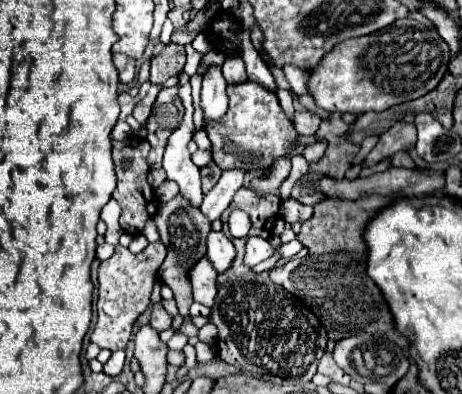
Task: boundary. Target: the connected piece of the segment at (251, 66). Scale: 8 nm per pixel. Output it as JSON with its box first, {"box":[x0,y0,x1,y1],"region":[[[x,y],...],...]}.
{"box":[242,29,276,91],"region":[[[242,29],[242,41],[244,41],[244,65],[246,65],[246,71],[248,71],[248,81],[254,81],[258,85],[262,85],[264,89],[268,91],[276,91],[276,83],[274,83],[274,77],[270,73],[270,69],[266,67],[266,63],[262,61],[260,53],[254,49],[254,45],[250,43],[250,37],[248,37],[248,29]]]}

